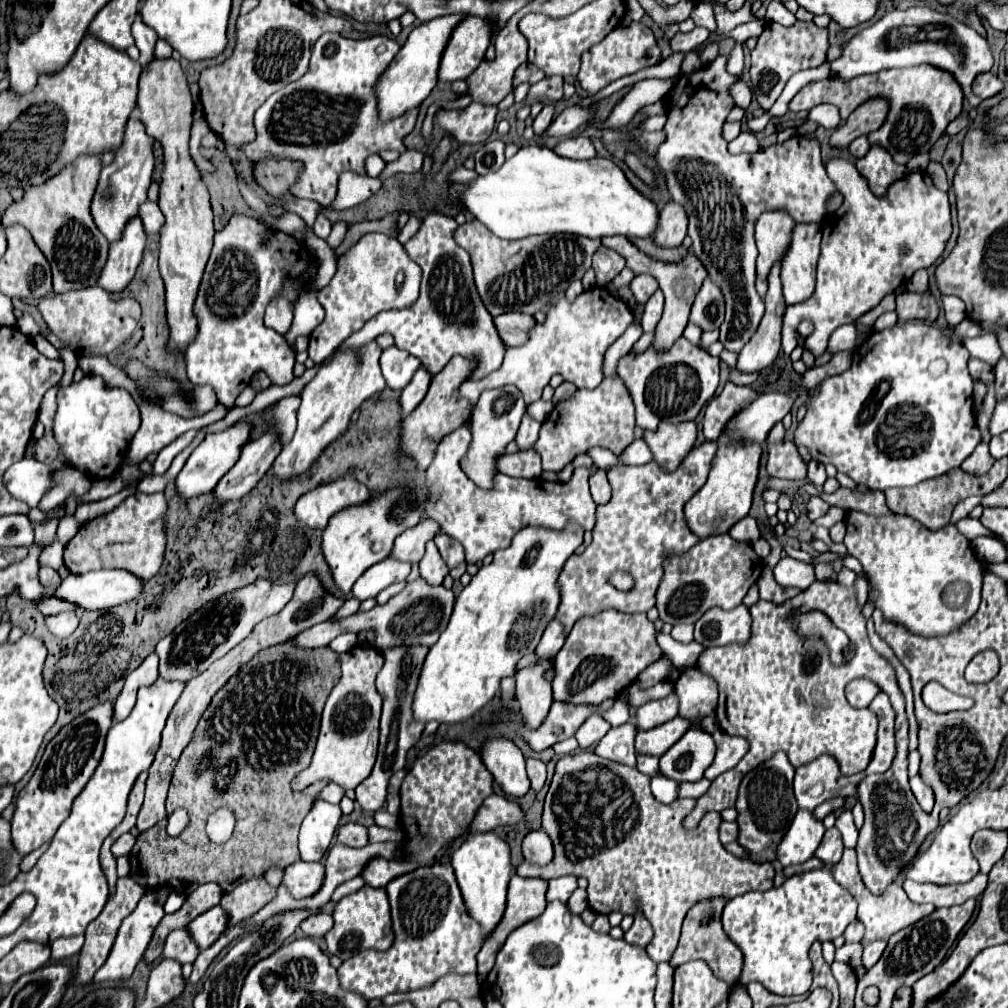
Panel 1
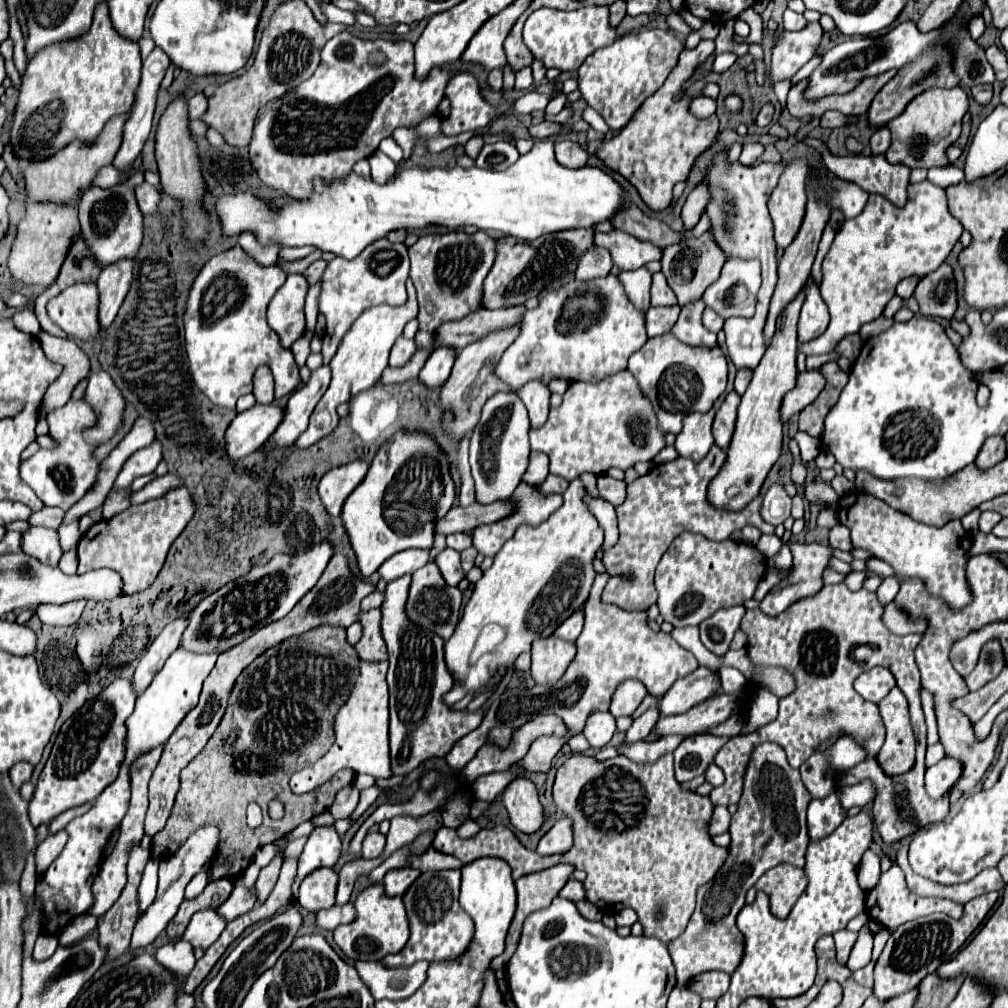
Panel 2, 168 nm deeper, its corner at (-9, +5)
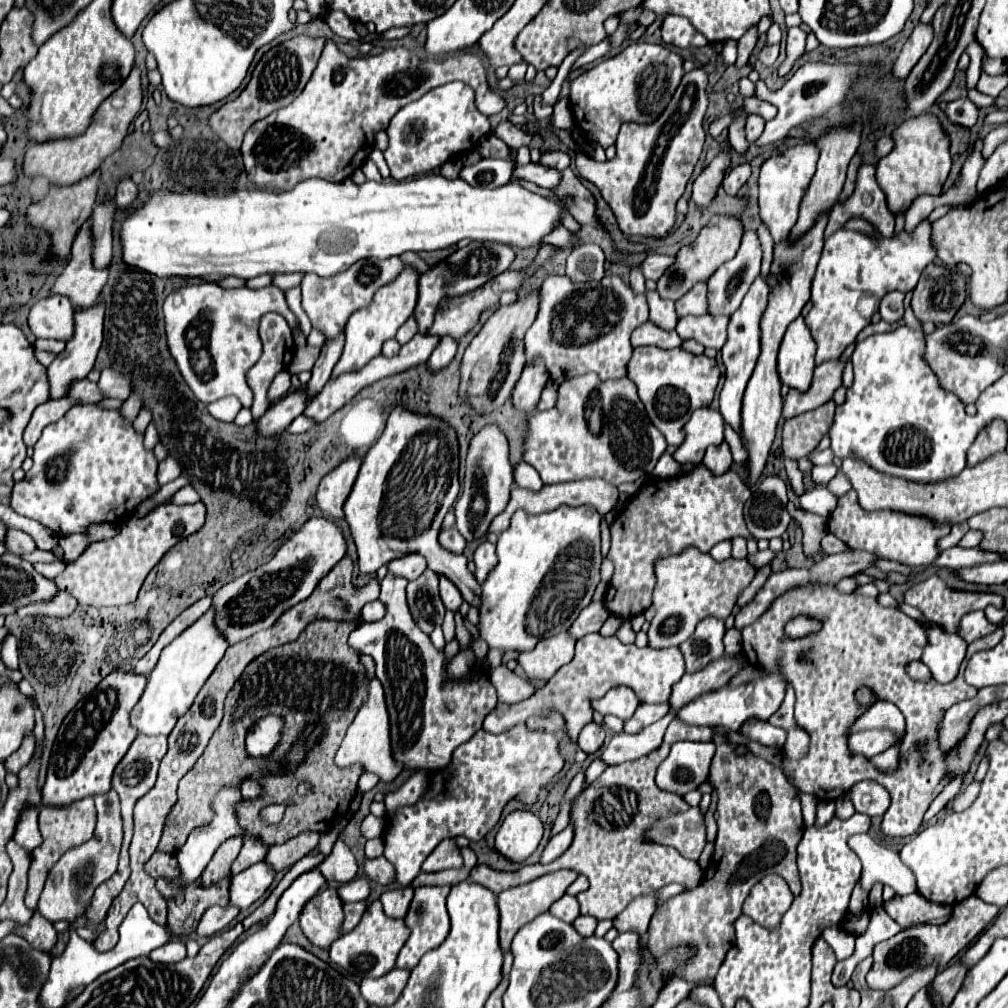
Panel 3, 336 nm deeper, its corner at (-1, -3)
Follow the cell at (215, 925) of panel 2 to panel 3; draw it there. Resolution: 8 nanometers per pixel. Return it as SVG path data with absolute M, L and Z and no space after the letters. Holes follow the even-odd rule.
M211 906L205 916L201 916L199 926L197 926L197 936L199 938L209 938L217 932L221 932L225 926L229 926L237 918L239 910L235 906Z

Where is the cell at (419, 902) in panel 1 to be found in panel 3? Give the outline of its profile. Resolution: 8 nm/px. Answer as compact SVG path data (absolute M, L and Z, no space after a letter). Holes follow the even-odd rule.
M419 886L419 888L415 888L415 896L413 896L409 912L405 916L405 924L409 926L411 936L399 952L397 968L413 970L419 964L423 954L437 948L439 944L443 944L443 940L449 936L449 914L445 908L445 898L447 898L449 890L451 890L449 886Z

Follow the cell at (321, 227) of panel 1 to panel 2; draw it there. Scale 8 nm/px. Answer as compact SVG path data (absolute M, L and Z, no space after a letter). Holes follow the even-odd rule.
M313 246L283 248L278 254L278 261L295 261L302 259L316 250Z

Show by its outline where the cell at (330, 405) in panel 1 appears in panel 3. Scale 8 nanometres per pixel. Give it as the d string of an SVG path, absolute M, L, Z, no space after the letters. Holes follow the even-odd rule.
M405 268L395 282L377 290L371 306L367 306L363 310L357 310L349 316L347 326L345 326L343 354L341 354L339 362L335 364L331 378L337 378L345 372L361 370L369 360L373 360L375 356L381 354L381 346L387 338L395 338L399 326L413 314L413 308L415 308L415 302L417 302L417 276L419 274L413 268Z

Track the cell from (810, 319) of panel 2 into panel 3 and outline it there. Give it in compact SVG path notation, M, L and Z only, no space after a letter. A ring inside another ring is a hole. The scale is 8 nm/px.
M799 316L789 324L779 350L777 370L783 384L797 390L809 388L815 368L815 348L817 344L809 332L809 326L805 324L805 318Z

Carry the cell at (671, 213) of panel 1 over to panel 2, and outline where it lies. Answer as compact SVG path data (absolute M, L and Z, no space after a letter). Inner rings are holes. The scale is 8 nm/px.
M703 180L701 184L697 184L689 196L687 196L687 202L683 206L683 212L681 212L681 218L683 218L683 224L687 230L691 230L697 220L701 218L701 214L705 212L705 206L709 202L709 188L707 188L707 182Z

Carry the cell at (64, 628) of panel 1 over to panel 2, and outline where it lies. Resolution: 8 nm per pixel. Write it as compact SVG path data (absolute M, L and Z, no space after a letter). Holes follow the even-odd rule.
M83 600L61 604L61 606L41 604L37 608L37 616L39 616L41 622L51 624L51 626L71 626L71 624L75 624L79 620L83 608L85 608Z

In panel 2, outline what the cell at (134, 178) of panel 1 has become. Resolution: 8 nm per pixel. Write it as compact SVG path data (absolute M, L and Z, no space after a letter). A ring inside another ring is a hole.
M135 172L125 184L117 184L109 190L101 188L89 188L79 204L79 222L81 222L81 234L89 248L91 258L101 266L115 264L123 258L133 258L137 254L137 248L141 246L143 238L143 218L141 210L137 208L137 202L133 200L133 188L143 182L143 172Z

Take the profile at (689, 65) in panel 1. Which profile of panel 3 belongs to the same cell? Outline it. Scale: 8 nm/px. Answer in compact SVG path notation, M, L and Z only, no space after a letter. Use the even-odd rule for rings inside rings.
M633 42L617 56L609 56L593 68L583 70L577 78L569 80L569 100L575 124L581 132L593 132L595 140L607 148L609 144L615 144L623 122L649 122L657 118L671 100L681 76L683 60L679 54L659 44Z

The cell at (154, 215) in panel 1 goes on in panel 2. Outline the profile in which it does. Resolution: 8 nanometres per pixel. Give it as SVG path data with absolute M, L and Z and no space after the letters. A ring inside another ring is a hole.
M147 182L135 186L135 198L137 198L137 204L143 214L153 214L159 206L159 192L155 186L151 186Z

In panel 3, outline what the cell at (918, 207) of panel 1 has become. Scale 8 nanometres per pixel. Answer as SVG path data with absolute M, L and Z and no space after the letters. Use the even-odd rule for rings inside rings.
M927 218L921 220L913 232L901 230L889 238L883 238L877 230L873 236L865 236L863 232L851 232L845 228L829 236L813 278L813 308L805 316L805 322L813 332L813 340L817 342L815 364L839 358L843 350L855 342L857 334L871 322L871 318L857 312L857 302L865 290L875 292L879 298L891 290L909 292L915 288L923 268L935 262L935 258L937 250L931 242L931 222Z

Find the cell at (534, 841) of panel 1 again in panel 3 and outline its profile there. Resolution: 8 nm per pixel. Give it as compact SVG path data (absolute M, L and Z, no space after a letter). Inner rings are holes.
M569 824L565 830L551 836L551 840L547 842L547 846L545 846L543 854L541 854L541 864L549 864L555 858L559 858L571 846L571 840L573 840L573 826Z

